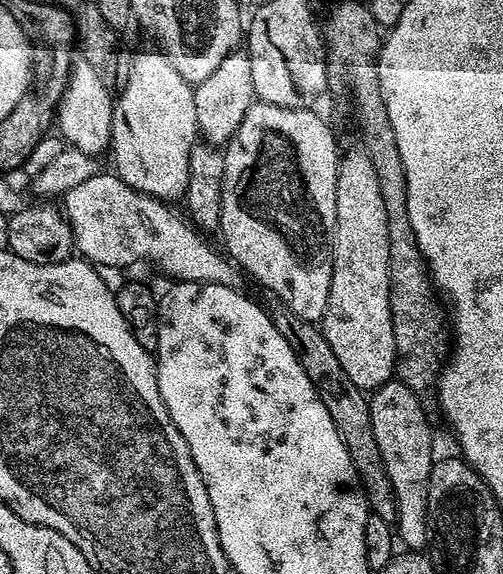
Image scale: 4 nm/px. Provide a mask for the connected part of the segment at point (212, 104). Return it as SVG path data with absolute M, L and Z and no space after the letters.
M247 50L230 52L222 65L218 65L218 69L214 69L210 77L206 77L206 81L195 84L194 87L194 109L198 113L199 134L203 142L213 145L228 144L256 98Z

